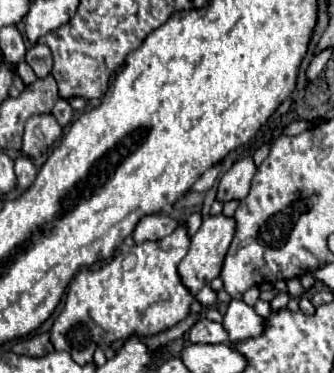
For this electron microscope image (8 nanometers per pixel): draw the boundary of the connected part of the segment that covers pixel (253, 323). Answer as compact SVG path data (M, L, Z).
M231 300L225 316L223 326L229 332L229 340L247 340L251 336L259 336L263 332L263 318L255 314L253 308L249 308L243 300Z

